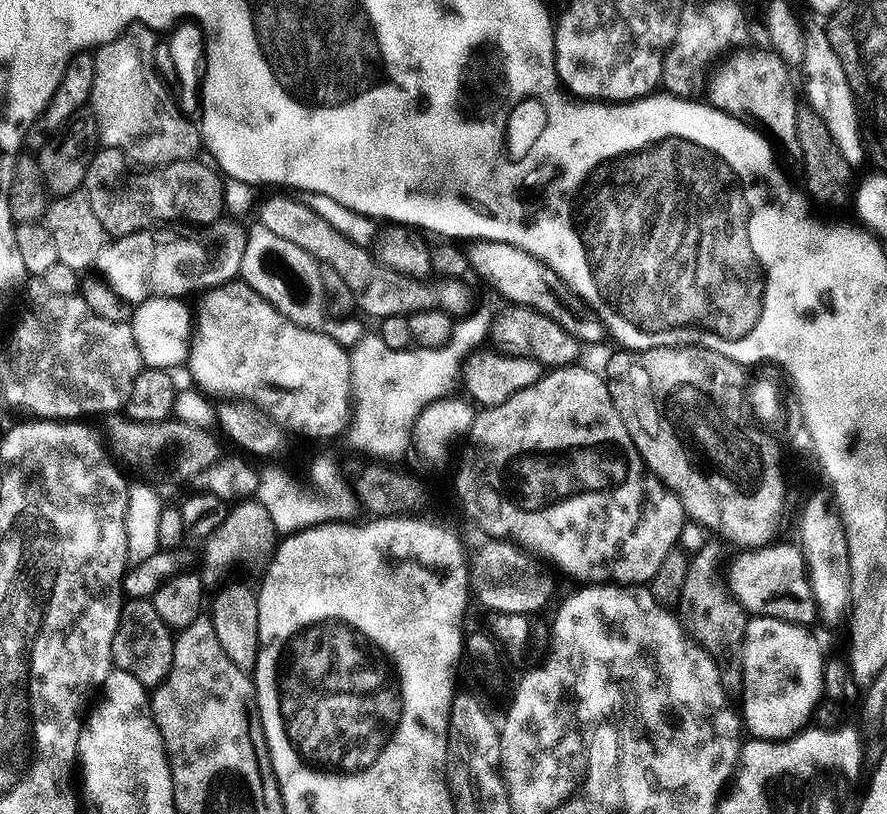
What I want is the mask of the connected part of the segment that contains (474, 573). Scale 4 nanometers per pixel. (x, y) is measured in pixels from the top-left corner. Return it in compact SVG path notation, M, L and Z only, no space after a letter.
M468 526L462 532L462 543L468 561L469 589L478 598L487 611L500 613L526 613L528 615L539 613L547 606L554 594L554 582L545 573L548 570L545 561L534 558L533 553L523 549L511 540L503 540L500 536L492 536L486 530L475 526Z

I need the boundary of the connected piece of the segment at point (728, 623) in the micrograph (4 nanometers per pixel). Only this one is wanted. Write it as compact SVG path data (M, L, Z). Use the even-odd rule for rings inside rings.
M704 544L696 552L696 557L686 564L685 585L681 587L678 612L682 617L685 632L702 648L708 651L710 658L716 660L721 682L729 697L739 697L744 688L742 678L742 654L744 648L744 631L750 616L732 596L725 577L721 575L720 559L724 552L716 544Z

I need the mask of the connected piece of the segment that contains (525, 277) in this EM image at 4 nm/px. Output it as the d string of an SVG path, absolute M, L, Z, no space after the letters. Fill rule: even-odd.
M473 240L467 245L468 266L473 273L477 272L494 291L500 296L505 296L505 301L512 304L524 304L528 308L538 310L542 314L546 314L550 318L554 318L554 322L558 322L558 326L562 326L562 330L566 330L571 336L579 340L581 345L600 344L606 338L606 329L604 322L596 317L596 313L584 303L577 292L570 290L564 280L558 274L554 274L554 270L550 270L538 258L534 258L526 250L515 248L513 244L506 242L494 242L493 240Z

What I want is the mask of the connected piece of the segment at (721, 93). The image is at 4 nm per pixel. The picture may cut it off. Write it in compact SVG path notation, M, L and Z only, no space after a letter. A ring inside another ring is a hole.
M752 47L733 50L715 65L706 80L707 103L716 111L730 114L737 120L754 122L756 131L764 133L774 145L777 161L799 162L802 158L802 146L798 142L798 114L801 105L796 104L796 92L788 77L789 65L771 50L759 52Z

